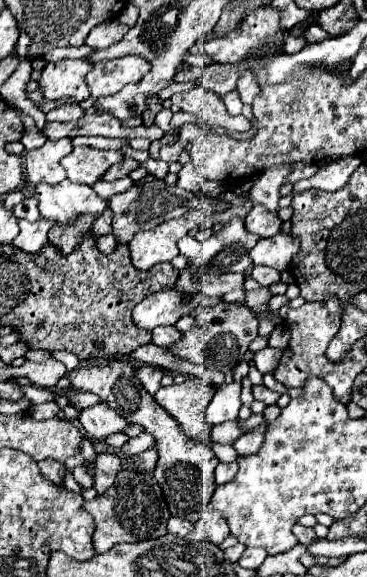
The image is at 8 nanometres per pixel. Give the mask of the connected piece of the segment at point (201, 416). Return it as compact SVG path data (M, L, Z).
M191 377L181 385L161 387L155 393L155 401L165 407L181 425L187 435L197 435L201 429L209 429L205 423L205 409L213 399L213 385L201 377Z

